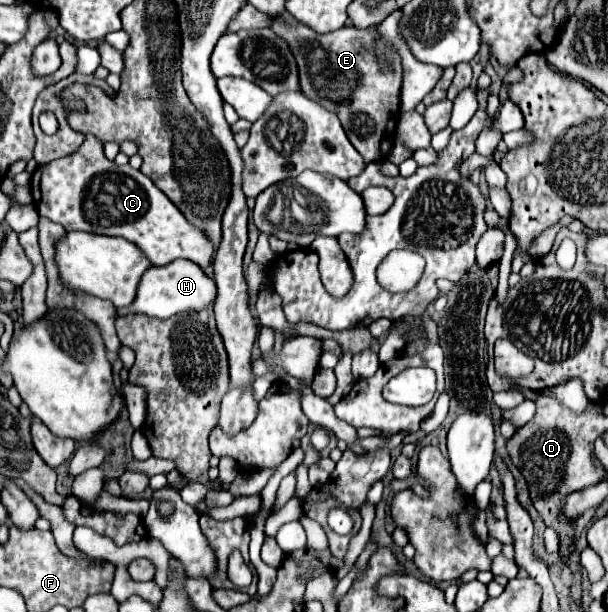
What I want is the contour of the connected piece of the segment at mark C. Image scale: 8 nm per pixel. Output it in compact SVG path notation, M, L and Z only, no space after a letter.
M87 136L79 152L39 166L31 178L31 194L37 212L61 224L65 230L83 230L93 234L127 238L129 242L135 242L155 266L165 266L177 258L187 258L201 268L207 268L211 264L213 244L207 234L203 234L203 230L199 230L197 226L191 226L185 216L175 208L175 204L169 202L151 182L151 178L145 176L141 170L133 170L131 166L117 168L115 162L109 162L103 154L101 142L95 136Z

